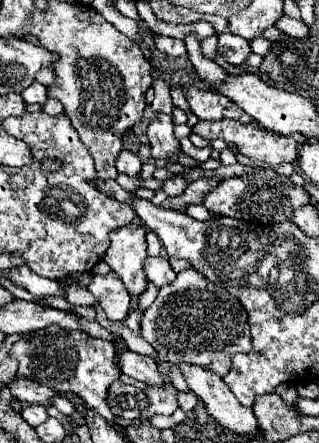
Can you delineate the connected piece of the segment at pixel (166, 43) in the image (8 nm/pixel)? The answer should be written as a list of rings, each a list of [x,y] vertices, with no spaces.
[[[157,35],[153,39],[155,43],[155,49],[169,55],[169,57],[183,57],[187,55],[187,49],[185,49],[185,43],[183,39],[173,39],[173,37],[163,37],[163,35]]]

